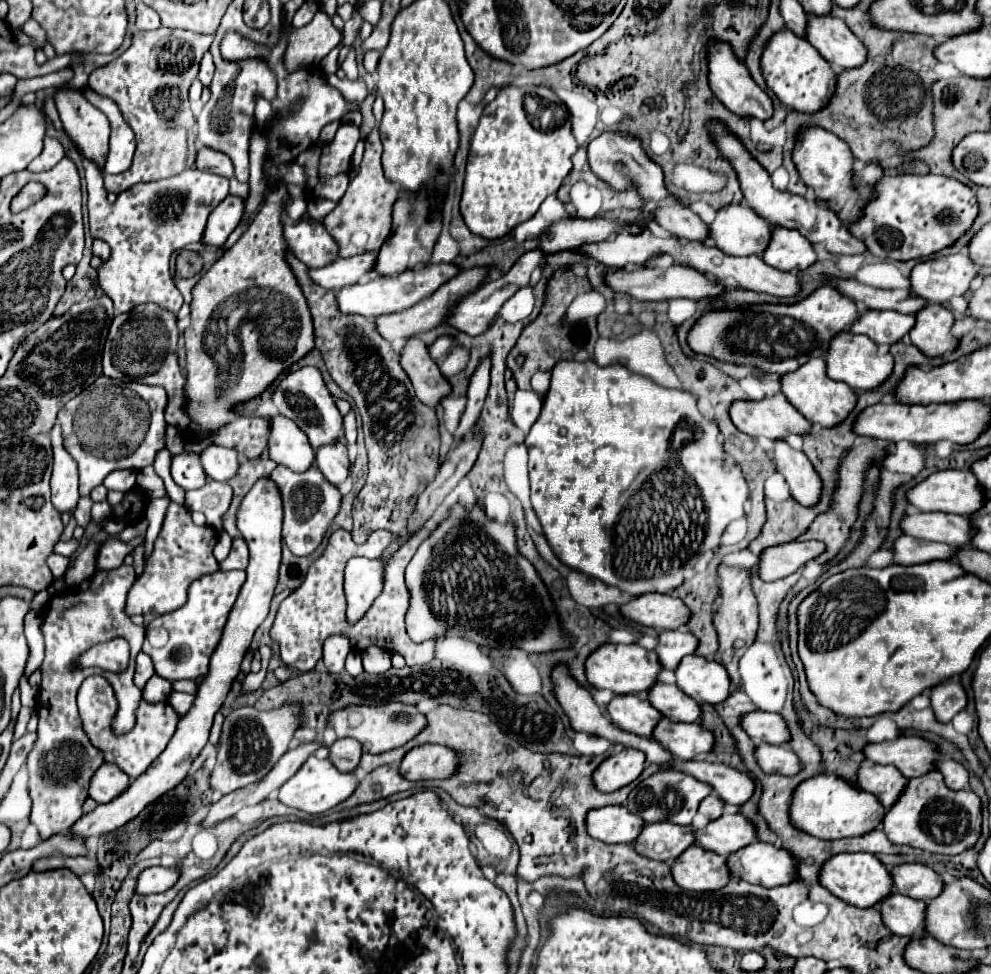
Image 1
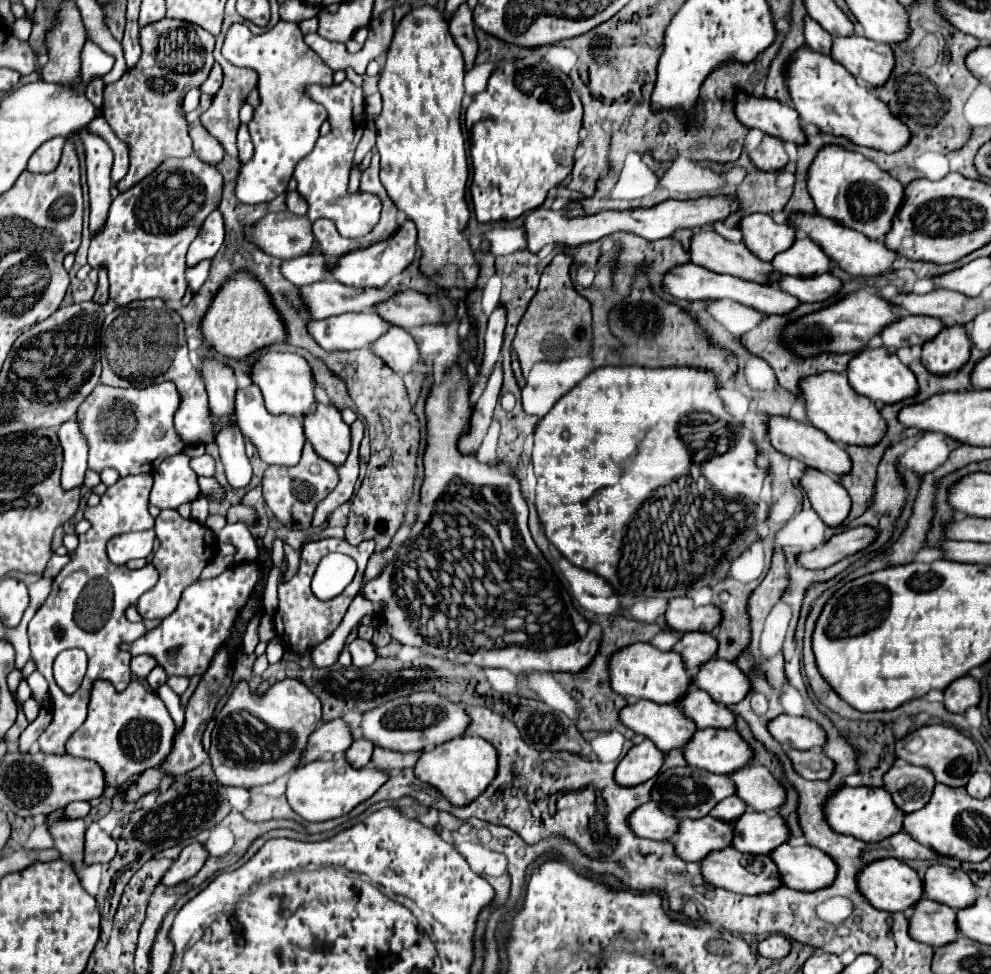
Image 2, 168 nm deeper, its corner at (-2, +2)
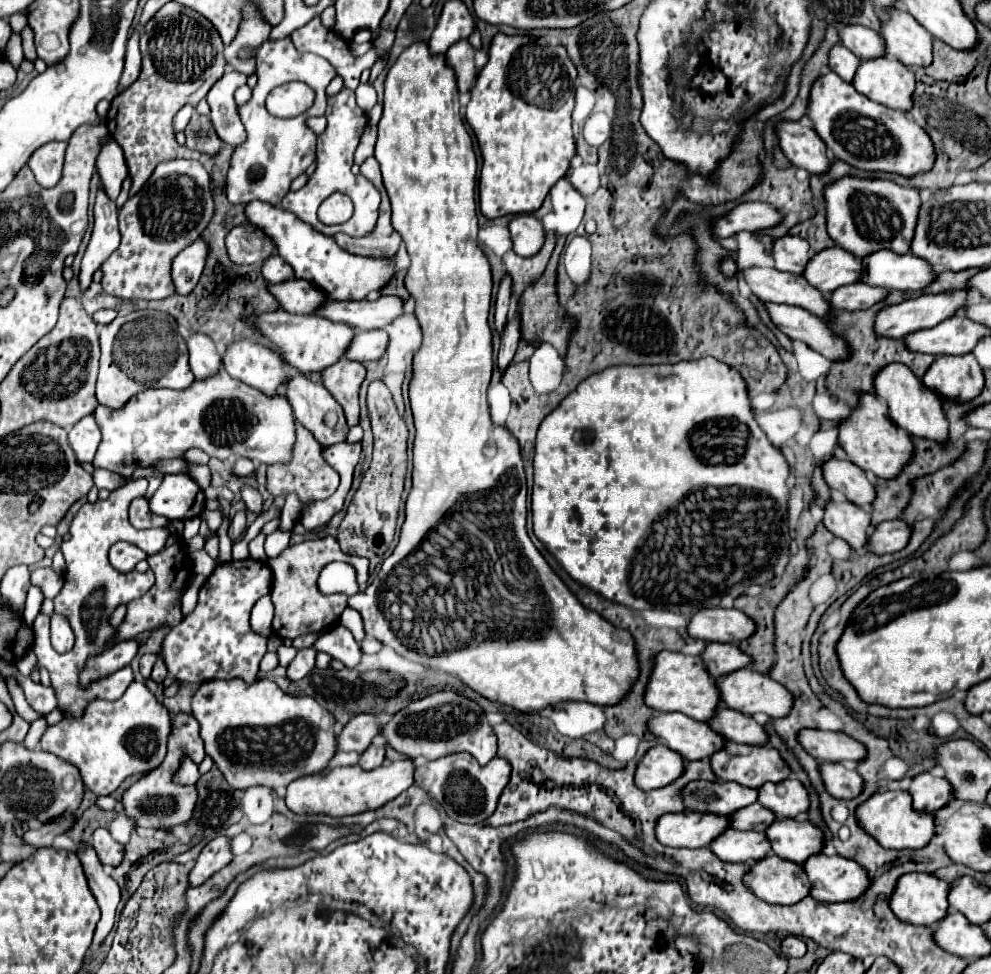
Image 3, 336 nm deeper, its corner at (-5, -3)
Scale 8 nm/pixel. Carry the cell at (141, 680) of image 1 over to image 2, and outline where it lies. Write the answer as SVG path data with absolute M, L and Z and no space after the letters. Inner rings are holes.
M138 655L138 657L132 657L132 673L136 673L138 677L146 677L150 673L150 669L156 667L156 659L154 657L148 657L148 655Z

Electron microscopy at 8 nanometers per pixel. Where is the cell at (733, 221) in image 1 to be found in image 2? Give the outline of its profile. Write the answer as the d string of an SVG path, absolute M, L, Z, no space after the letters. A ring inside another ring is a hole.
M754 213L742 219L740 229L744 233L746 247L762 261L772 261L776 253L782 253L796 241L796 231L786 223L774 223L770 215Z

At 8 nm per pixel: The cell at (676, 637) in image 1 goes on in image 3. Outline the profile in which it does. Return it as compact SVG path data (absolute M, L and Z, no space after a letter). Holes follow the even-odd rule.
M707 642L701 652L701 658L707 664L707 672L713 680L739 668L745 668L751 662L751 658L747 658L735 644L719 644L719 642Z

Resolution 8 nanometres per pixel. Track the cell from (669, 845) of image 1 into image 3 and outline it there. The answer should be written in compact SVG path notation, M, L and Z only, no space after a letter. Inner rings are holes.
M729 828L709 844L709 850L723 862L749 862L751 864L759 858L765 858L771 846L767 844L765 834L739 832L739 830Z

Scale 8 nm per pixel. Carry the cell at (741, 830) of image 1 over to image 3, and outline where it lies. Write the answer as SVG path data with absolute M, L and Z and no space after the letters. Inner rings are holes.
M777 818L765 830L771 850L785 860L803 864L811 854L821 852L823 834L809 820L797 822L793 818Z

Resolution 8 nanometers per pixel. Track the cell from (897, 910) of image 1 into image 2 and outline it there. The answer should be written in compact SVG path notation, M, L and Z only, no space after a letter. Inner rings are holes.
M922 899L916 907L914 917L910 919L910 935L926 945L944 947L958 939L960 931L956 929L956 911L948 905Z

